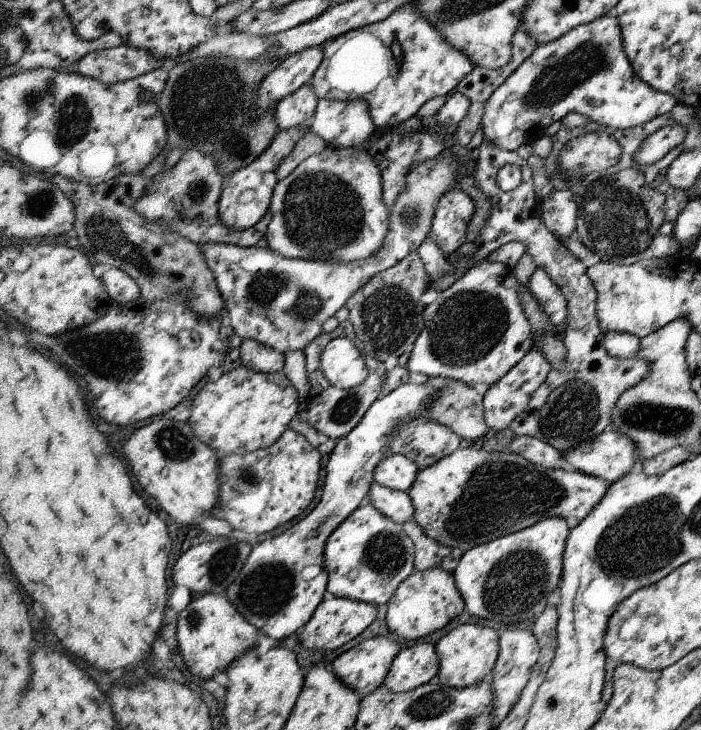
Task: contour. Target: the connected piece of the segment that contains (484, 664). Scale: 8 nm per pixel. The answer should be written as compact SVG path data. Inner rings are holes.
M462 624L450 630L435 644L439 655L438 681L446 687L464 688L476 685L491 675L498 661L498 632L478 624Z

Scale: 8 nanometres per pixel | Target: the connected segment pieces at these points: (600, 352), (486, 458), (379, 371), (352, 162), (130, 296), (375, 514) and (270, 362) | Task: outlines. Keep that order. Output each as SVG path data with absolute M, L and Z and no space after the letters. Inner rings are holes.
M483 141L478 150L480 158L473 175L476 186L488 196L492 212L490 218L486 218L486 224L482 224L484 228L480 230L480 236L473 241L476 252L472 260L480 263L494 250L500 249L500 246L524 242L526 254L534 260L537 268L543 268L548 277L562 288L567 298L568 315L571 316L566 332L561 336L566 347L563 369L548 371L546 380L536 388L528 406L516 416L510 429L517 436L538 438L562 453L574 450L610 429L613 411L619 399L632 386L639 385L644 378L652 376L652 362L637 357L620 359L608 355L597 309L598 292L594 289L583 262L571 254L544 225L528 162L522 160L515 150L498 148L496 144L490 146L490 142ZM506 164L516 166L523 179L515 190L508 192L502 191L496 184L496 172Z
M468 447L460 448L459 450L456 450L455 453L436 462L435 465L430 466L429 468L424 468L424 470L419 470L419 475L416 478L415 485L411 487L411 490L407 491L407 494L411 496L412 500L414 500L416 514L413 521L424 530L424 533L429 538L434 538L434 540L439 544L442 544L442 546L459 549L464 554L476 546L491 542L492 540L497 540L508 533L519 532L524 528L538 524L540 520L545 520L546 518L560 516L564 519L576 518L576 520L583 521L583 519L589 517L591 511L603 501L603 498L607 495L609 489L610 483L606 480L573 469L565 468L564 470L550 470L550 468L546 469L544 466L536 466L536 464L528 462L526 459L522 458L522 456L515 453L506 454L506 452L486 452L486 450L478 450L478 448Z
M341 322L333 332L320 334L316 338L316 342L312 342L312 346L308 346L308 350L303 352L305 355L306 375L311 385L310 403L307 407L307 422L314 426L314 429L322 435L327 443L335 443L337 440L347 437L359 425L366 416L366 410L371 408L374 400L380 396L380 388L382 388L382 380L384 380L384 360L376 360L376 358L366 355L364 358L368 373L366 380L360 386L348 390L332 386L321 371L320 356L325 347L338 337L346 337L356 343L357 337L352 322Z
M329 146L324 152L314 154L298 164L291 174L278 180L268 212L272 214L268 232L264 234L268 248L290 259L332 264L366 260L383 249L391 228L388 208L382 202L380 170L371 155L354 150L354 147Z
M112 268L103 275L109 295L117 305L129 305L143 297L142 288L136 279L120 268Z
M360 506L336 534L332 534L332 542L328 542L328 574L332 574L332 582L328 582L328 592L334 597L352 598L374 606L387 604L396 590L414 572L414 544L404 532L403 526L392 522L387 515L374 506Z
M243 340L240 346L240 362L252 370L264 373L281 372L283 370L285 356L279 351L272 350L256 340Z

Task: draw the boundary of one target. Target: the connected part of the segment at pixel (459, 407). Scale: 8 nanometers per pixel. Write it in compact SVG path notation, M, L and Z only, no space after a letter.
M447 380L440 396L428 406L426 415L467 440L479 440L489 431L484 421L483 396L459 381Z

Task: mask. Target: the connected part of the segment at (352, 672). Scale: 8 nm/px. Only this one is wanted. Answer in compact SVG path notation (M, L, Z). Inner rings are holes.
M391 635L378 636L378 638L364 640L354 648L346 650L331 663L331 666L335 668L335 674L348 687L358 692L361 698L364 698L368 697L368 694L375 693L383 685L390 673L391 666L401 652L399 641L395 637Z

